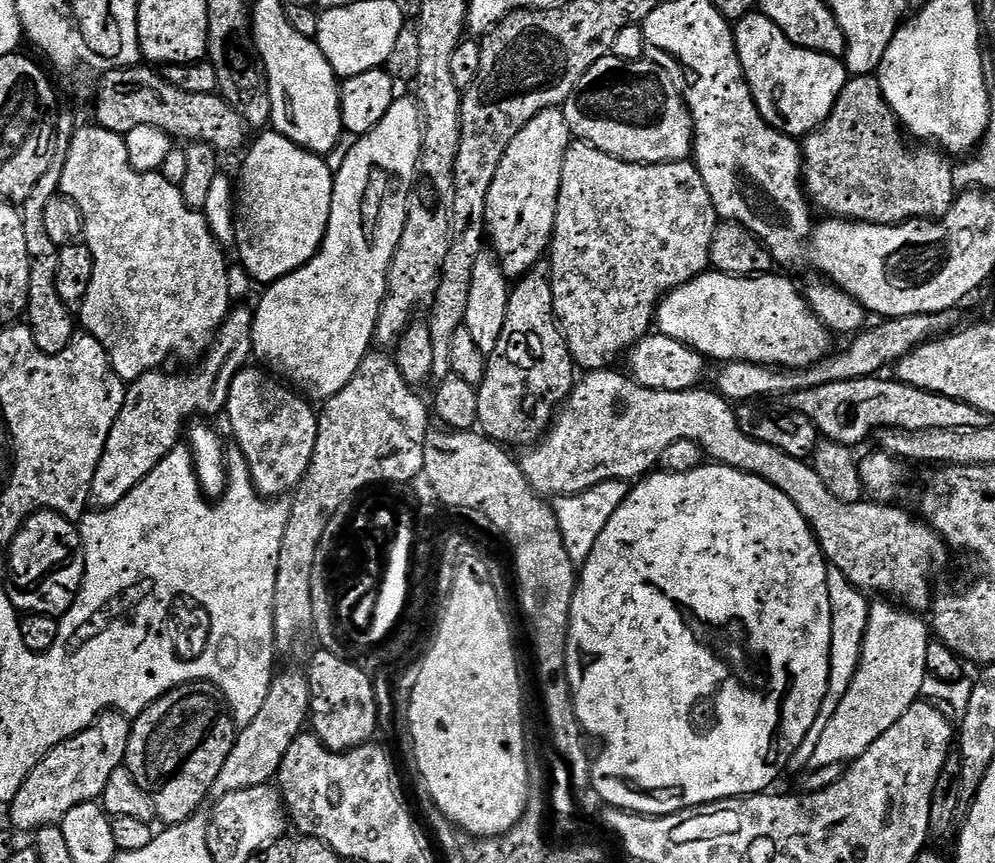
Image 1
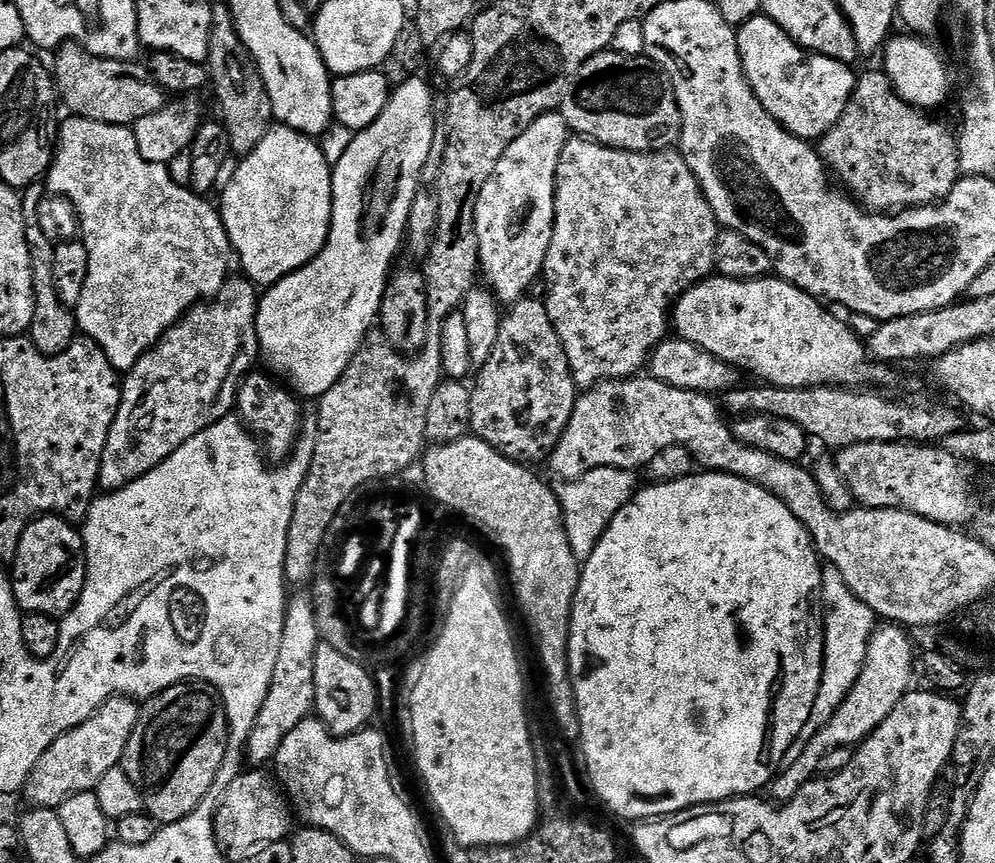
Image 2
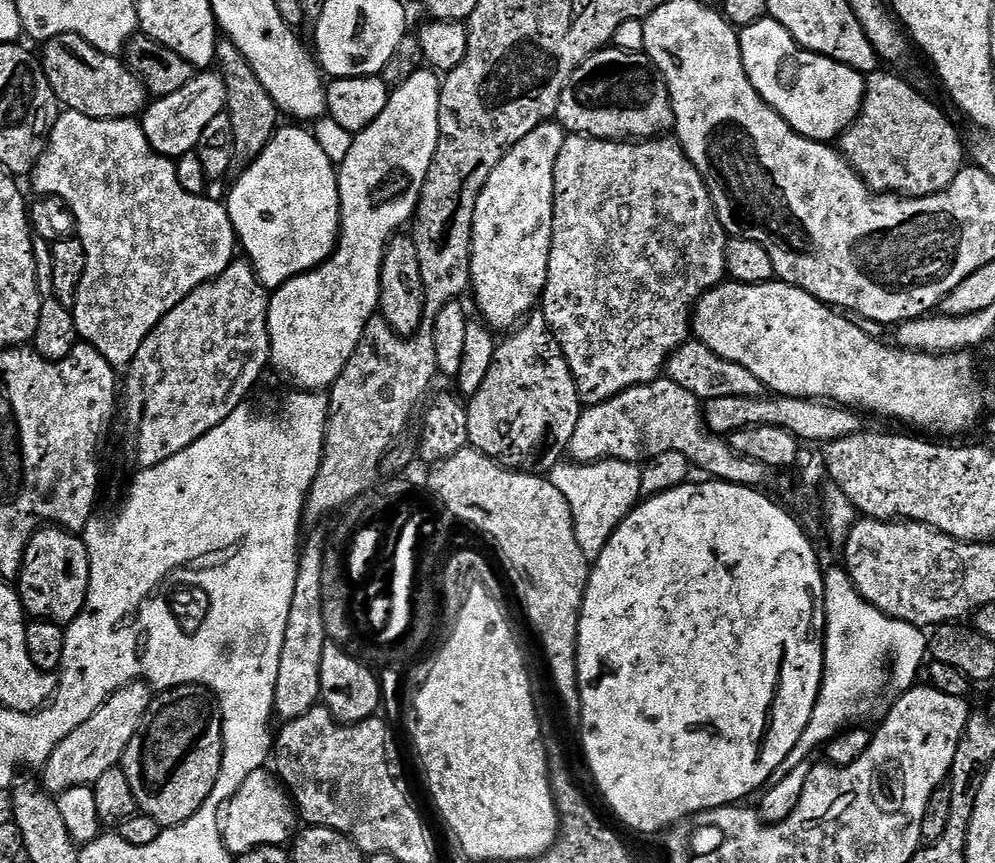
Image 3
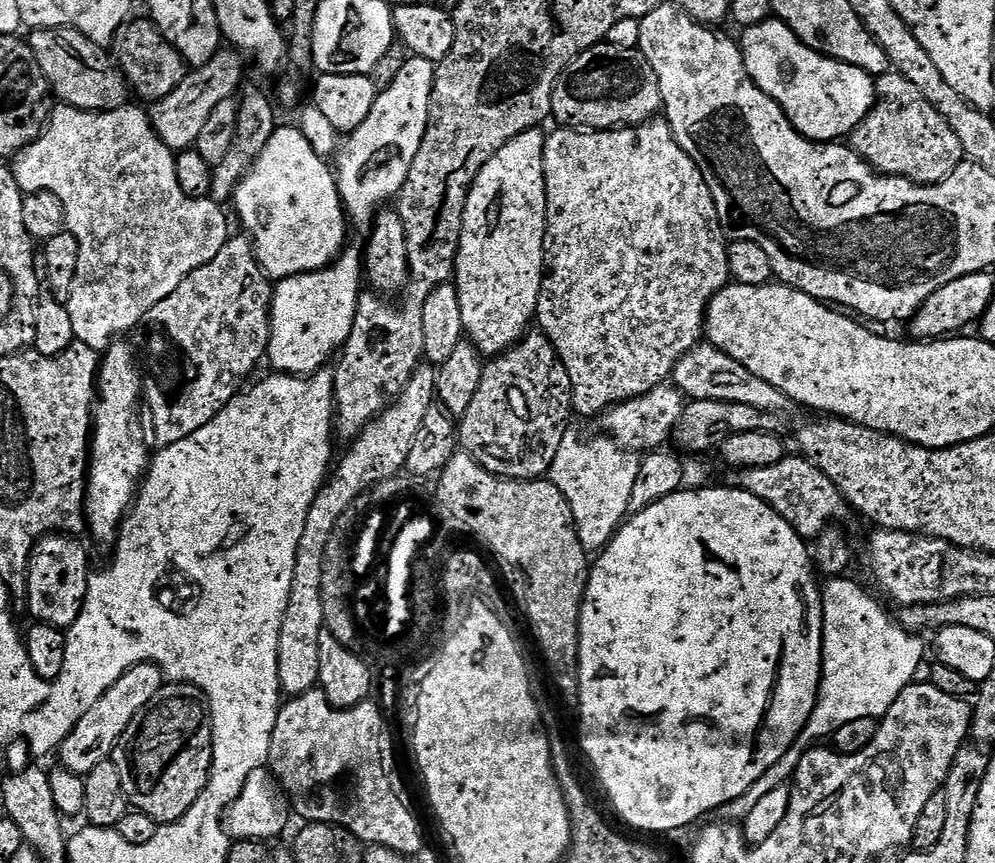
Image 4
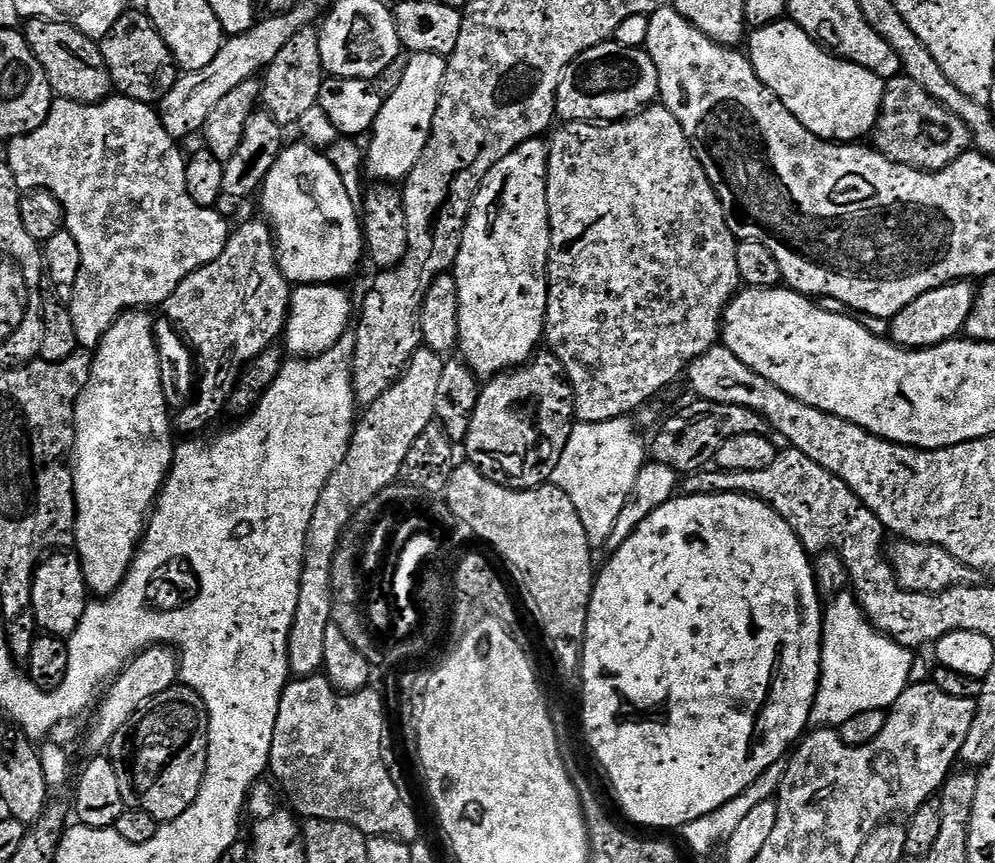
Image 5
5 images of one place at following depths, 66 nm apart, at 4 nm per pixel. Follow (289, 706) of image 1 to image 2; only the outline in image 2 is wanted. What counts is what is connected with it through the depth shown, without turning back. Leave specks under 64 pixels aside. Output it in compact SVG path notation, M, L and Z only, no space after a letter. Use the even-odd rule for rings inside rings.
M293 595L288 601L288 609L284 611L282 646L278 646L278 662L274 662L274 678L270 682L266 702L262 702L262 710L258 710L258 722L254 722L254 730L250 730L248 735L246 760L249 765L271 765L286 734L290 734L290 730L294 730L298 722L313 715L316 706L314 658L321 643L316 608L312 604L311 595Z

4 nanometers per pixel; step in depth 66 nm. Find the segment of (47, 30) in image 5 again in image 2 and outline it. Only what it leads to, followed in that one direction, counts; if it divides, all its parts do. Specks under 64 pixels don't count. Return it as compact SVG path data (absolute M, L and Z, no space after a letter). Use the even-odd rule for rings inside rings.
M81 44L60 45L54 67L54 83L59 99L69 113L94 122L135 126L146 114L154 114L166 107L166 93L156 85L156 79L140 62L103 60L90 54Z

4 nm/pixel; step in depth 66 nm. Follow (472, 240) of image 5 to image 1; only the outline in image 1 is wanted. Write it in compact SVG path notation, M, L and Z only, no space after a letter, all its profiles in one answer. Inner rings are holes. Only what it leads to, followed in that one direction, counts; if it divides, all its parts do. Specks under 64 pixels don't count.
M560 108L542 110L542 114L535 116L516 135L514 142L510 142L498 166L498 174L494 174L494 182L486 198L484 227L502 270L509 278L528 275L549 251L562 182L562 162L573 140Z

